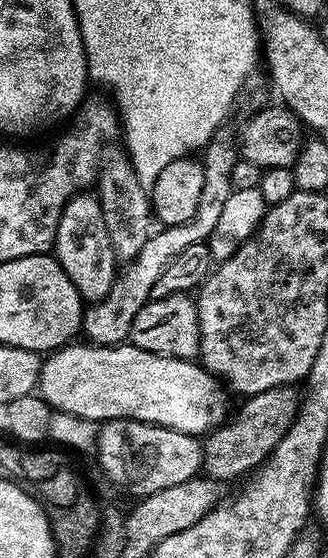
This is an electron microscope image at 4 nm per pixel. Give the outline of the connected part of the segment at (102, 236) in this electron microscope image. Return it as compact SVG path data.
M83 197L69 201L64 208L56 232L54 256L62 271L66 271L70 283L74 283L81 298L88 303L97 303L103 301L116 284L118 260L111 247L99 200L92 198L91 201L90 198Z

